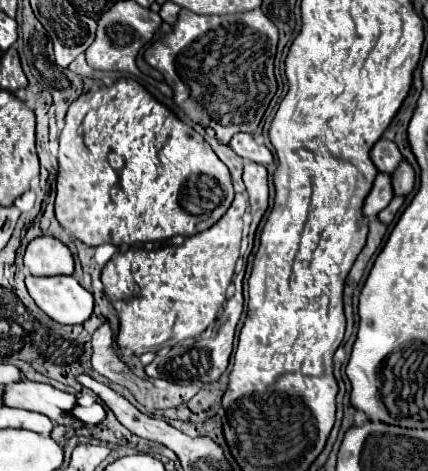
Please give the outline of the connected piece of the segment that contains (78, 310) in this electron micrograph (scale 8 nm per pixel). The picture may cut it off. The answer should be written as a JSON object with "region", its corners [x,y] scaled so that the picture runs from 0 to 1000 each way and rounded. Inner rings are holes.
{"region":[[[63,586],[58,603],[82,645],[138,688],[194,688],[217,667],[217,624],[175,586]]]}

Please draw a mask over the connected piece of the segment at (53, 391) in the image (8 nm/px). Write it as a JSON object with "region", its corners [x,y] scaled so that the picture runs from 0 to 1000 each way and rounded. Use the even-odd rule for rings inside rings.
{"region":[[[49,807],[12,820],[12,858],[26,866],[54,866],[72,875],[105,879],[124,900],[157,909],[203,909],[189,892],[171,892],[166,870],[180,862],[180,845],[161,832],[143,832],[114,815],[91,815],[72,807]]]}

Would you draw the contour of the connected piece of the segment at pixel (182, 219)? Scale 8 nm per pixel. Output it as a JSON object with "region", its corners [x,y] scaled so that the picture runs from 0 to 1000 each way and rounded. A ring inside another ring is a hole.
{"region":[[[283,166],[255,187],[231,187],[227,195],[189,200],[166,225],[152,246],[152,272],[138,289],[138,357],[143,357],[143,386],[133,391],[133,425],[129,425],[129,459],[138,476],[161,488],[180,510],[203,522],[236,522],[245,514],[283,522],[283,518],[320,518],[343,510],[390,510],[414,497],[423,501],[456,501],[484,484],[493,484],[540,437],[544,429],[544,395],[540,369],[530,352],[502,331],[498,314],[479,301],[479,293],[456,280],[446,268],[423,259],[395,229],[367,217],[325,174],[306,166]]]}

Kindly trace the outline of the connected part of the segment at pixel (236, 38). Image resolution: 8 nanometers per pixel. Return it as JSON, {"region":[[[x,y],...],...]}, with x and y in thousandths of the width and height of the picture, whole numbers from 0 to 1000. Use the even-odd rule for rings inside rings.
{"region":[[[610,17],[530,30],[470,34],[423,21],[404,68],[381,89],[339,106],[339,127],[367,144],[404,187],[409,221],[474,272],[502,276],[507,297],[530,306],[544,285],[591,285],[647,195],[638,127],[647,110],[647,59]]]}

